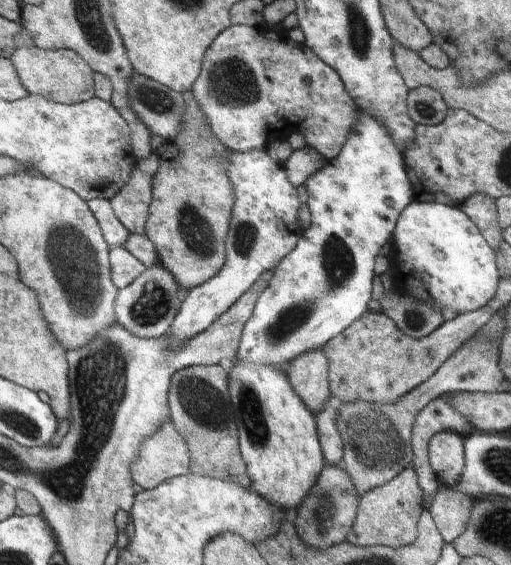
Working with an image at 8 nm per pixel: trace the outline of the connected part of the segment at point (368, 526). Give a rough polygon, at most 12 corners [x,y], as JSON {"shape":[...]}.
{"shape":[[413,469],[364,493],[346,541],[412,544],[423,513]]}

